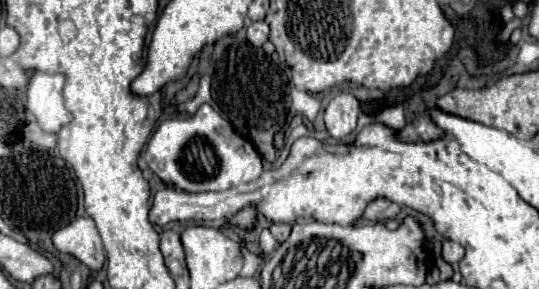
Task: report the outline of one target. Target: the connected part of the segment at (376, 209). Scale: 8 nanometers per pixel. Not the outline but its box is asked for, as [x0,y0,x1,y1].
[364,198,400,222]

